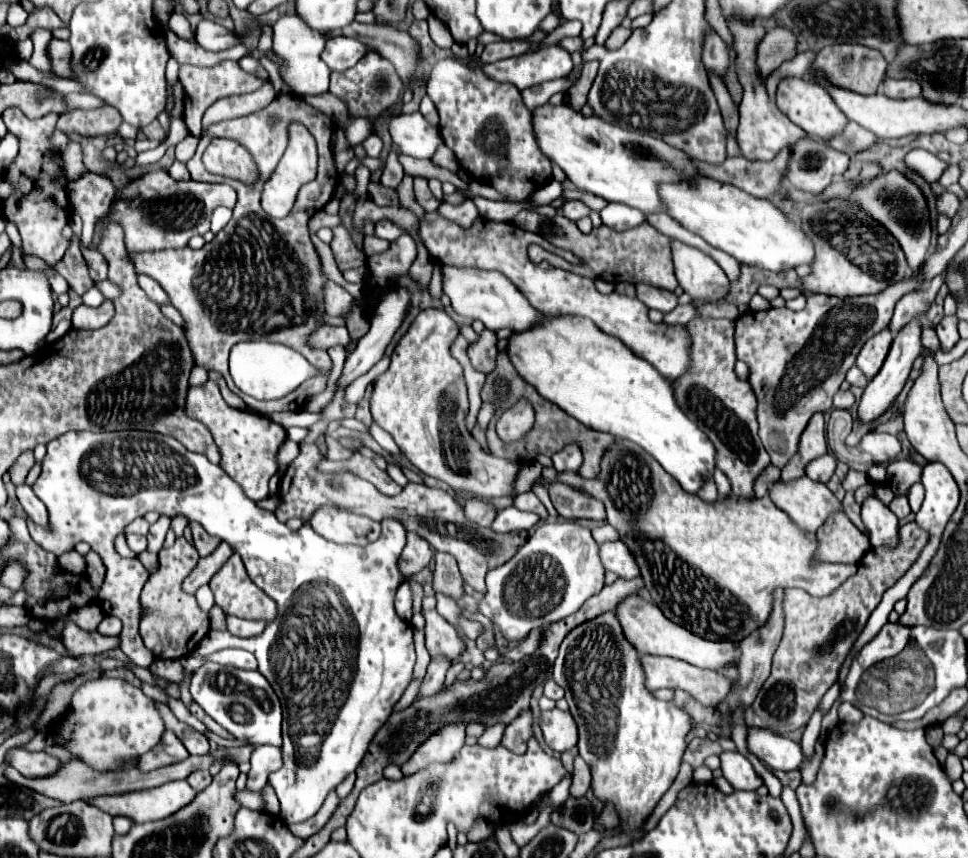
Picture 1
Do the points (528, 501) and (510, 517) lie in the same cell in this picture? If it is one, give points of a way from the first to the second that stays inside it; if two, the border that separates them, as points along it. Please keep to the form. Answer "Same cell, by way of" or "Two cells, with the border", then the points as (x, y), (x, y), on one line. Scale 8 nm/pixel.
Two cells, with the border (513, 506), (522, 511), (529, 511), (538, 514), (540, 516), (540, 521)

